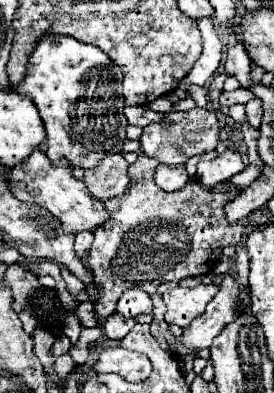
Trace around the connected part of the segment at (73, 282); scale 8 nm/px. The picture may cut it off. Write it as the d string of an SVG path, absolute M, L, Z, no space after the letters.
M62 264L59 265L61 270L61 276L64 281L67 283L67 290L69 291L70 295L72 296L73 300L78 304L75 308L79 306L79 303L76 300L76 295L85 288L84 284L74 275L72 274L64 274L64 266Z

